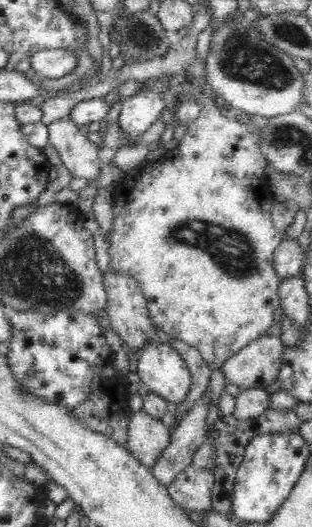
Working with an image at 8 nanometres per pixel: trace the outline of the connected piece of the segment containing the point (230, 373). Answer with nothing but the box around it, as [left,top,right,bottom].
[221,335,285,389]

